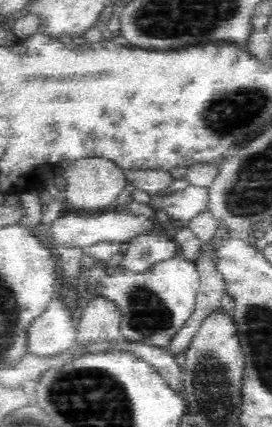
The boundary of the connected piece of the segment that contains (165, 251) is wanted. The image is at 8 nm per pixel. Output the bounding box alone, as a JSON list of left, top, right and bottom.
[120,232,180,271]

